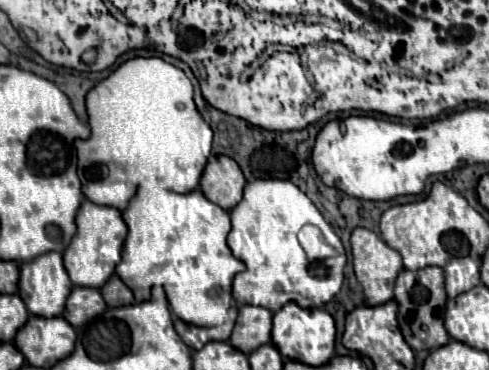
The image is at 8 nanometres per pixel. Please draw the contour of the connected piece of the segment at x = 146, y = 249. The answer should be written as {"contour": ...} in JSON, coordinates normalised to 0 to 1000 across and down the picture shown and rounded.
{"contour":[[[284,514],[268,541],[264,562],[252,573],[252,595],[264,616],[264,638],[252,665],[247,714],[239,719],[239,746],[272,784],[276,811],[305,811],[313,768],[329,768],[346,805],[350,838],[382,876],[399,881],[444,881],[464,854],[476,805],[472,762],[485,735],[501,730],[493,703],[481,703],[460,643],[472,622],[468,578],[419,535],[411,514],[387,524],[362,524],[350,514]]]}

